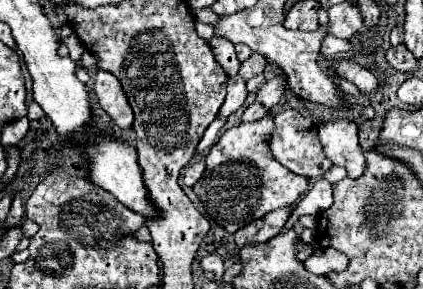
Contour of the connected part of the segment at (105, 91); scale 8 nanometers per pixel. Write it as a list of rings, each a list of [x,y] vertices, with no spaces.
[[[106,71],[96,73],[96,83],[94,83],[94,93],[100,103],[100,107],[122,127],[130,129],[132,127],[132,109],[128,105],[128,99],[122,91],[120,81]]]

